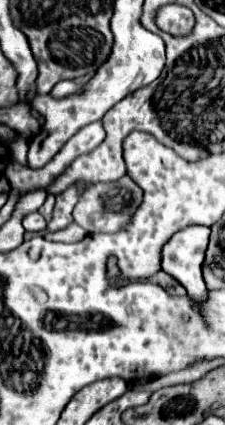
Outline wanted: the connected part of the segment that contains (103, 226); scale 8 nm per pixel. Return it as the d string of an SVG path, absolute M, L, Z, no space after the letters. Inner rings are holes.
M124 175L118 181L112 183L98 183L98 185L90 185L88 191L84 191L80 195L80 201L74 207L74 221L80 225L68 225L62 231L56 233L44 233L44 239L48 241L58 241L58 243L76 243L84 239L84 229L88 233L100 231L100 233L118 233L120 229L124 229L128 225L128 221L132 219L134 211L138 209L138 205L142 203L142 189L128 177Z

